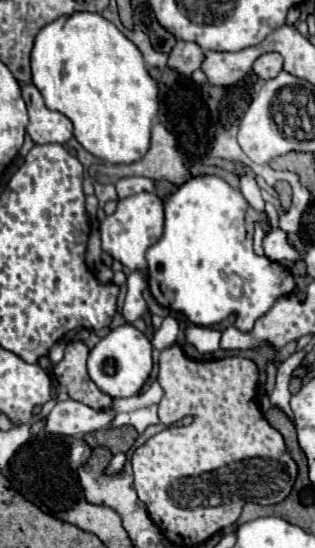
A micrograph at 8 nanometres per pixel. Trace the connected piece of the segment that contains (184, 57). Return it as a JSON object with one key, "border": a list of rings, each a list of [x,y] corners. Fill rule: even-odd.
{"border":[[[177,41],[177,45],[169,55],[169,67],[177,69],[183,75],[191,75],[195,69],[201,67],[203,59],[205,59],[205,53],[197,43]]]}

